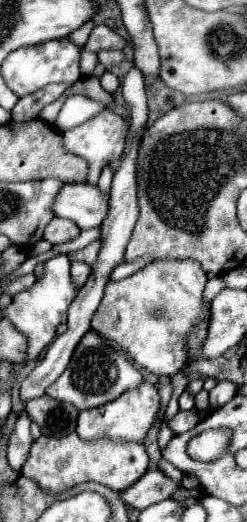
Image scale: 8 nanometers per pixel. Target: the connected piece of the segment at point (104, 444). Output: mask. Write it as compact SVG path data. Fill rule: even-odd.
M76 433L64 437L40 437L32 443L28 459L22 467L22 475L34 479L42 491L60 493L84 481L102 483L114 491L124 491L132 487L148 471L148 453L142 443L118 441L118 439L96 439L84 441Z

